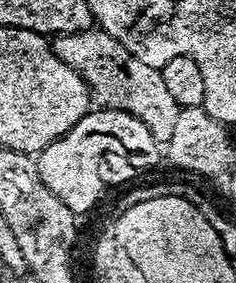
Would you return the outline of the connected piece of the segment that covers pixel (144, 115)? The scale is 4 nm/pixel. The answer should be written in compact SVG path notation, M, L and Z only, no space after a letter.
M101 28L59 35L52 45L57 55L84 79L90 90L91 101L97 107L128 111L148 128L155 143L164 144L172 138L181 107L169 94L161 70L141 63L128 52L124 44L104 33Z

